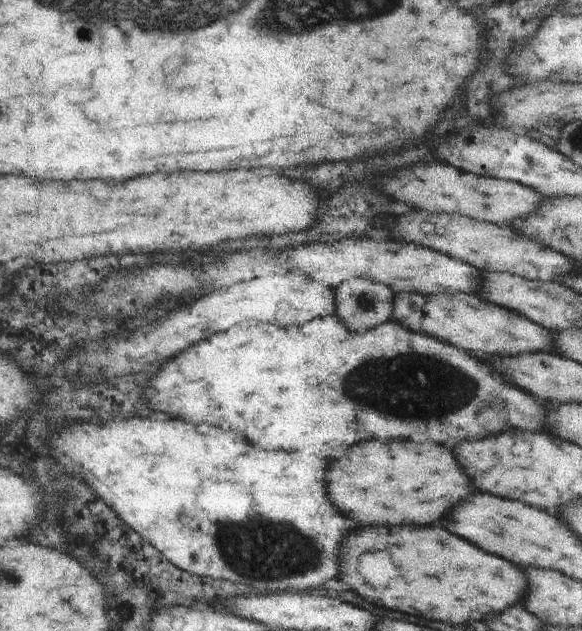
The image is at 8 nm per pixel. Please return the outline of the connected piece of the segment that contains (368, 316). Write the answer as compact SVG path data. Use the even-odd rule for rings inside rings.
M365 278L350 279L334 293L335 313L351 331L373 329L392 317L395 293L382 283Z

